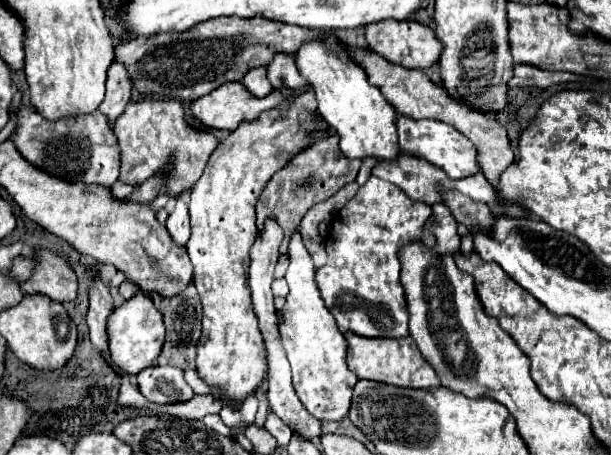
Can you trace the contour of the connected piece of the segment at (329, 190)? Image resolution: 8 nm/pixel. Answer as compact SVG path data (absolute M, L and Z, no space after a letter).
M330 132L328 138L312 144L306 152L298 154L288 166L284 166L280 172L276 172L270 180L270 184L264 188L258 204L256 204L256 214L258 214L258 228L266 222L266 218L276 220L282 230L284 230L284 240L280 244L280 254L288 254L288 242L290 242L290 232L298 228L300 220L304 214L318 202L334 196L342 186L350 184L356 180L360 168L360 160L346 160L338 148L338 134Z

